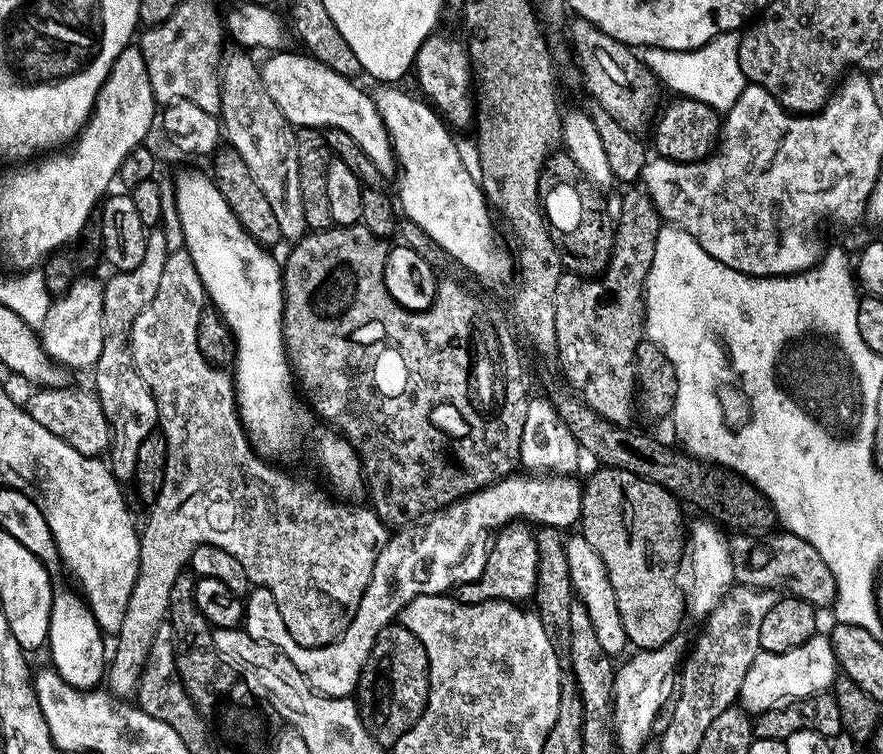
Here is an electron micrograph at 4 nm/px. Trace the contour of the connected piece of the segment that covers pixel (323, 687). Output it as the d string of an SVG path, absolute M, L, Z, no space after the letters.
M513 474L491 484L489 488L483 488L477 492L471 492L462 500L455 500L447 508L427 517L423 526L408 526L397 534L389 535L384 549L378 554L378 562L374 562L374 574L362 594L362 602L354 614L354 618L348 623L348 628L340 635L340 639L332 644L326 644L322 648L304 648L301 644L293 644L290 634L284 629L280 621L280 615L274 602L274 594L270 594L268 588L253 587L247 593L244 606L244 619L242 627L250 634L250 638L260 640L263 644L274 646L280 652L284 652L298 666L298 670L313 689L319 690L326 696L352 696L357 691L360 683L360 672L368 661L370 650L378 638L378 634L399 617L400 611L414 598L419 596L438 596L451 593L457 586L474 582L482 574L486 566L486 558L490 541L495 533L499 532L505 524L513 522L531 522L536 526L547 526L557 530L565 530L577 523L580 510L581 485L575 484L567 475L549 475L545 478L540 474Z

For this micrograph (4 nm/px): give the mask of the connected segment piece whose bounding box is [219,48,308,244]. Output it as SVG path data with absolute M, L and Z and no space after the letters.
M227 49L221 57L220 71L220 121L227 143L241 155L243 162L254 175L254 180L262 190L263 197L269 200L273 215L277 216L280 237L293 244L308 230L302 205L302 192L299 189L298 152L295 127L274 103L261 80L259 65L253 61L245 49Z

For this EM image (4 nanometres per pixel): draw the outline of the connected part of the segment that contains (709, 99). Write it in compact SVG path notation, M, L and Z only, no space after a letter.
M739 31L723 32L720 36L715 36L706 46L689 52L645 48L642 59L665 89L673 88L676 91L673 93L680 98L706 102L711 108L723 114L734 106L734 102L738 102L738 94L742 94L746 83L742 66L738 62L740 38Z

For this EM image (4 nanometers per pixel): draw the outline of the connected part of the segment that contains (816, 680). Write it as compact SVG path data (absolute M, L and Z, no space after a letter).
M817 634L802 646L794 646L794 650L760 652L756 655L750 670L746 670L738 704L749 714L759 714L767 708L777 707L781 702L827 693L835 684L837 675L831 639L827 635Z

